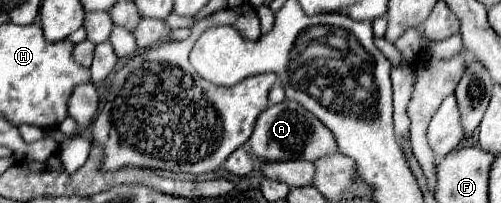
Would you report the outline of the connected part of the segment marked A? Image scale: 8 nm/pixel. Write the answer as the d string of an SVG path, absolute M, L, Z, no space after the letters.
M293 100L271 104L255 122L255 130L249 138L249 152L259 162L287 162L287 160L309 160L329 156L337 152L337 140L333 132L321 124L309 110Z

